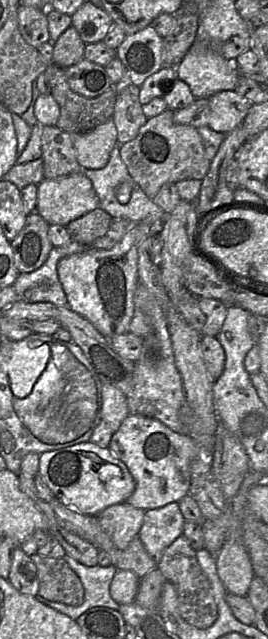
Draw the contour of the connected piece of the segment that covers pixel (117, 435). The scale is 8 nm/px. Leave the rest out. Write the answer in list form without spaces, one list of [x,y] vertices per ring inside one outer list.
[[[134,414],[128,415],[114,433],[109,449],[127,466],[136,483],[127,503],[145,511],[179,503],[189,494],[191,464],[201,454],[190,436],[175,432],[157,419]]]

